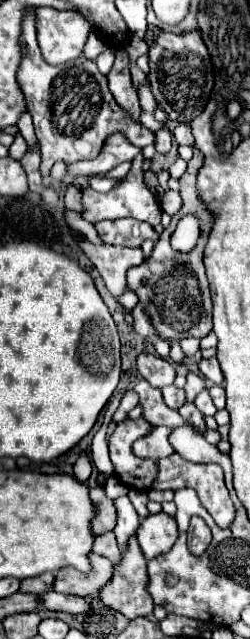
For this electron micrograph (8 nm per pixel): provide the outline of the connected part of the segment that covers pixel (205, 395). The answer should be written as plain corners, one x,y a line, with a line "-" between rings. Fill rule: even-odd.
205,389
205,391
201,391
201,393
197,395
195,405
197,405
197,409
199,409
203,415
213,417
213,415
217,413
217,407
213,405
213,401
211,401
211,397
209,397
209,391
207,391
207,389

